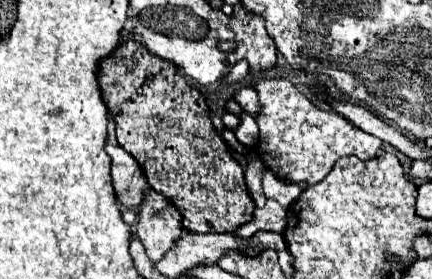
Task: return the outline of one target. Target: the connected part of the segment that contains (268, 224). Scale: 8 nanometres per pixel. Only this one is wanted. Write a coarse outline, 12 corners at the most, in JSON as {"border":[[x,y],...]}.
{"border":[[268,199],[234,237],[248,239],[260,229],[282,233],[286,209]]}

